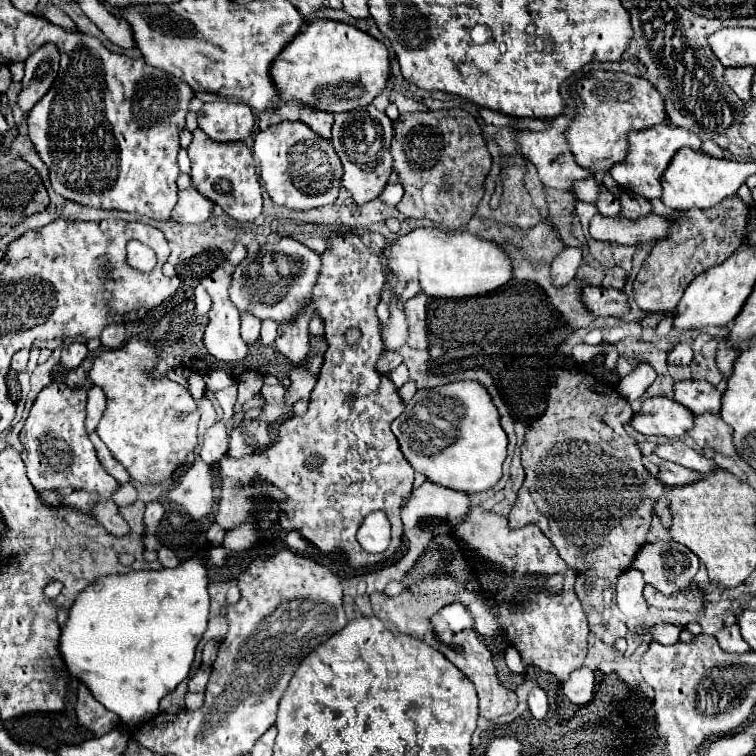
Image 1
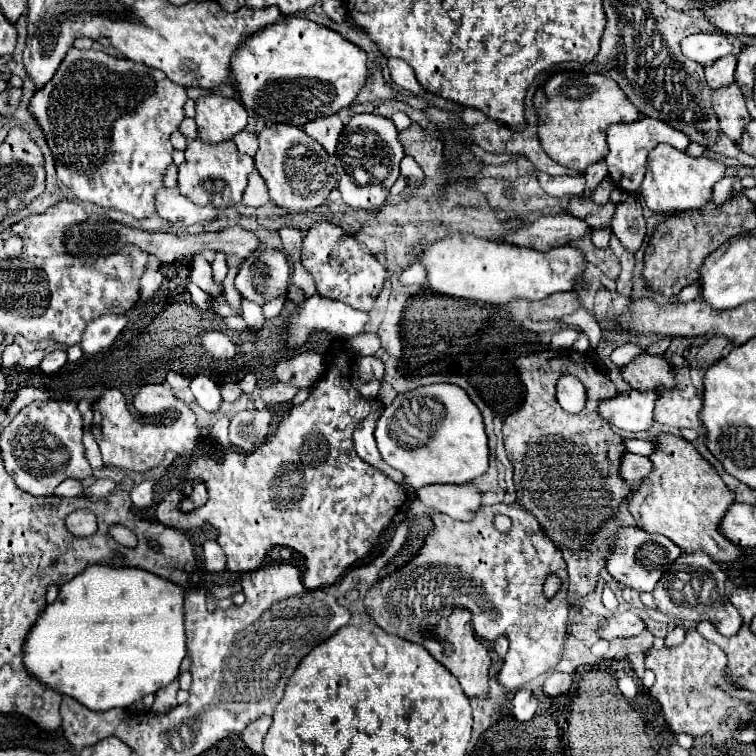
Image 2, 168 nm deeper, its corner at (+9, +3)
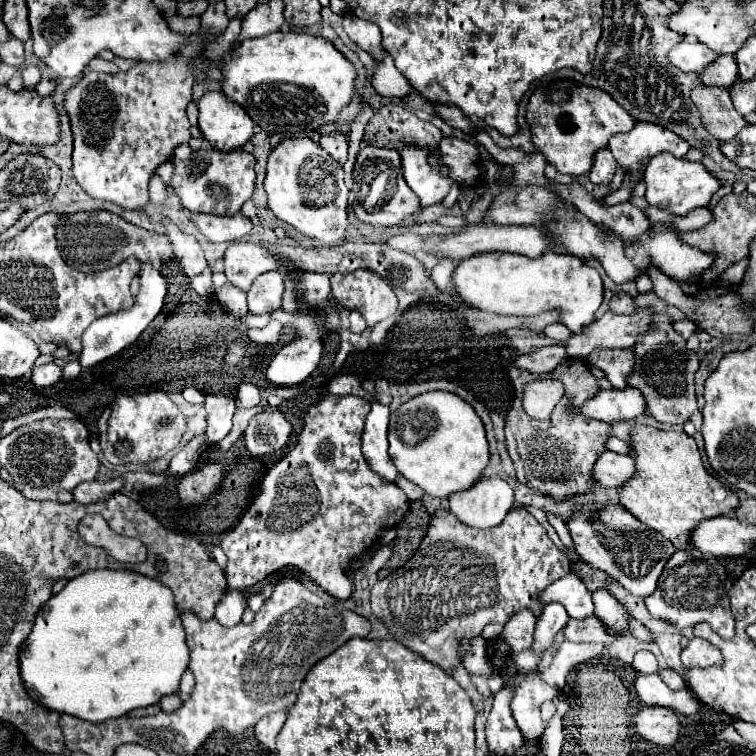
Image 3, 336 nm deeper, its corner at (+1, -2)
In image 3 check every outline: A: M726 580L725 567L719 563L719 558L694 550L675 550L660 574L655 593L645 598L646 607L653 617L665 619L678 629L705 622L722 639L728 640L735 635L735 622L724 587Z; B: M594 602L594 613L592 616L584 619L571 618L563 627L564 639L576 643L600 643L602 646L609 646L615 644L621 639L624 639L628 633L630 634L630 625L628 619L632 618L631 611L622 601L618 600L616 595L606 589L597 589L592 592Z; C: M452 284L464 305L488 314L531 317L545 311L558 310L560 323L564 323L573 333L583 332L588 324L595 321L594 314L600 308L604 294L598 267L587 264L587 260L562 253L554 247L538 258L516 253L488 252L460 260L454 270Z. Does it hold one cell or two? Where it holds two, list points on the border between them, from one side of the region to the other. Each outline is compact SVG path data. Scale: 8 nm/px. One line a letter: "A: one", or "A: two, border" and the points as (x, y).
A: one
B: two, border (593, 614), (602, 622), (603, 627), (609, 633), (618, 635), (621, 638)
C: one

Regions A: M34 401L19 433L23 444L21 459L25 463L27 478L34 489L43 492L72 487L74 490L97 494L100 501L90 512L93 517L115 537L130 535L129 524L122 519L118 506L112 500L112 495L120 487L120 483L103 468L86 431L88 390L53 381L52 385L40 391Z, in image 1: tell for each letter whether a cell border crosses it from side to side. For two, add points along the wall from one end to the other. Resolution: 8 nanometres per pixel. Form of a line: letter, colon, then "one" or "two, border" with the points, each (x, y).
A: one

